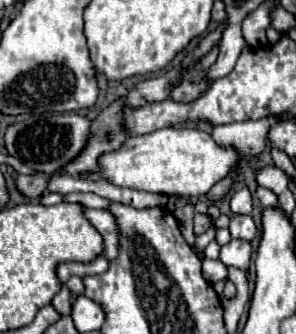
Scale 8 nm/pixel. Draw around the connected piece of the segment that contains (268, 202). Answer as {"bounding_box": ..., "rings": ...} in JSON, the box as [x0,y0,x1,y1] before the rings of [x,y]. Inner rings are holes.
{"bounding_box":[257,187,279,207],"rings":[[[257,187],[257,197],[259,197],[259,201],[261,201],[263,207],[279,207],[275,193],[269,191],[269,189],[265,189],[265,187]]]}

